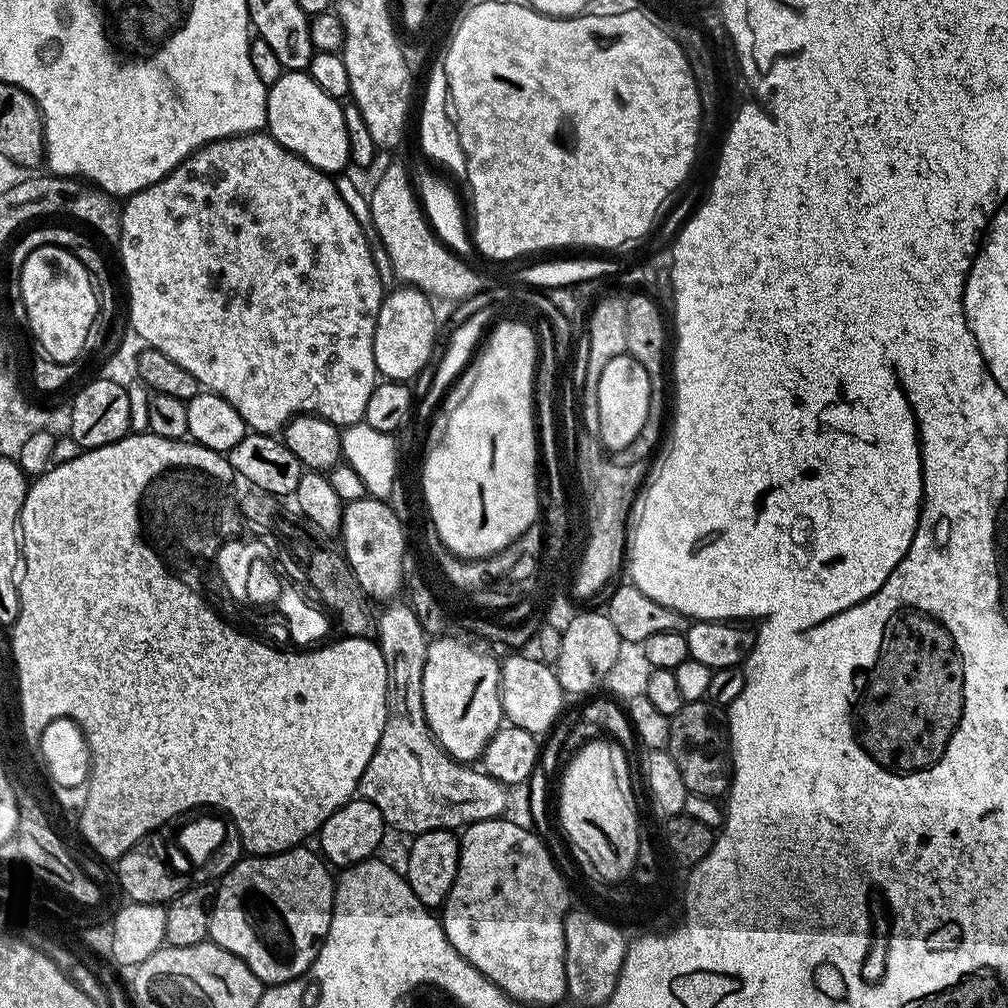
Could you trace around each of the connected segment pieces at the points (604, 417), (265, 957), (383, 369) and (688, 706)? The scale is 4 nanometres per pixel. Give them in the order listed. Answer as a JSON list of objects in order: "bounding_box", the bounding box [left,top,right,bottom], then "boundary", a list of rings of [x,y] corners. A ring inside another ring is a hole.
[{"bounding_box":[594,354,654,453],"boundary":[[[627,354],[612,359],[595,379],[598,382],[598,394],[594,398],[598,439],[609,453],[623,453],[634,438],[642,434],[642,426],[648,421],[650,402],[654,399],[652,379],[646,374],[646,366]]]},{"bounding_box":[208,846,336,986],"boundary":[[[297,846],[288,848],[284,852],[277,852],[275,856],[245,855],[244,859],[239,860],[234,866],[234,870],[230,870],[230,874],[226,874],[223,880],[219,881],[218,887],[215,889],[211,906],[212,917],[210,918],[210,930],[208,931],[211,943],[222,946],[230,954],[234,954],[242,962],[246,962],[246,966],[250,966],[250,970],[254,970],[254,974],[258,977],[260,983],[265,986],[290,982],[294,978],[303,976],[304,971],[314,962],[314,958],[318,954],[318,950],[330,930],[332,903],[336,897],[334,876],[333,873],[328,873],[330,871],[329,865],[315,851],[313,852],[308,849],[308,846]]]},{"bounding_box":[374,286,438,382],"boundary":[[[396,286],[396,288],[385,295],[382,306],[378,310],[376,329],[374,330],[374,362],[376,371],[384,380],[399,380],[401,382],[412,382],[425,371],[430,362],[430,350],[434,350],[434,342],[438,335],[436,329],[436,312],[432,309],[433,301],[425,292],[411,286]]]},{"bounding_box":[667,699,730,796],"boundary":[[[707,699],[689,700],[670,718],[670,738],[667,751],[674,758],[674,766],[682,773],[689,793],[696,796],[721,796],[729,789],[730,776],[722,762],[722,743],[727,743],[723,732],[725,713]]]}]

